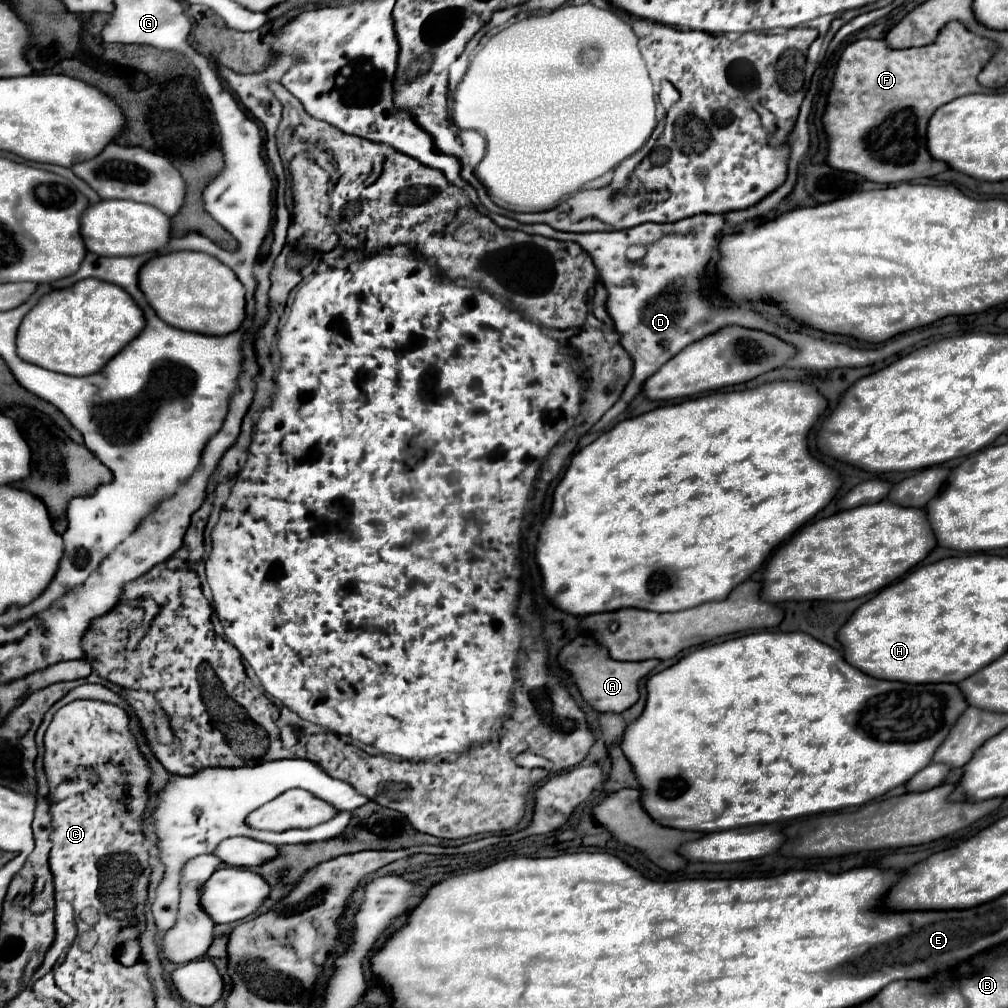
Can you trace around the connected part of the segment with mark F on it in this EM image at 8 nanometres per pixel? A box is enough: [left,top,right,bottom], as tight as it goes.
[823,22,995,184]

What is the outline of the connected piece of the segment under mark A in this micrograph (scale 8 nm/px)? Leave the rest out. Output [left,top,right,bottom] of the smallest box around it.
[557,634,657,714]

